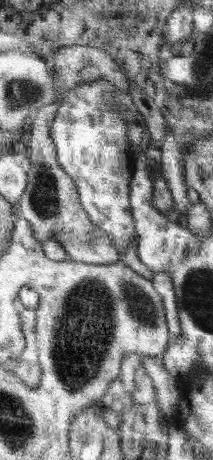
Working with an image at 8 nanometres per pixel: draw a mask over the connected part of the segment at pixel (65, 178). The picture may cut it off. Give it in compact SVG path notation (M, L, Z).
M57 104L40 107L32 115L31 137L28 142L28 158L31 168L28 182L16 205L18 216L25 218L37 241L43 243L58 239L64 246L67 258L88 264L112 264L119 260L114 243L90 219L80 204L75 182L58 164L56 149L52 140L51 124L56 117Z

